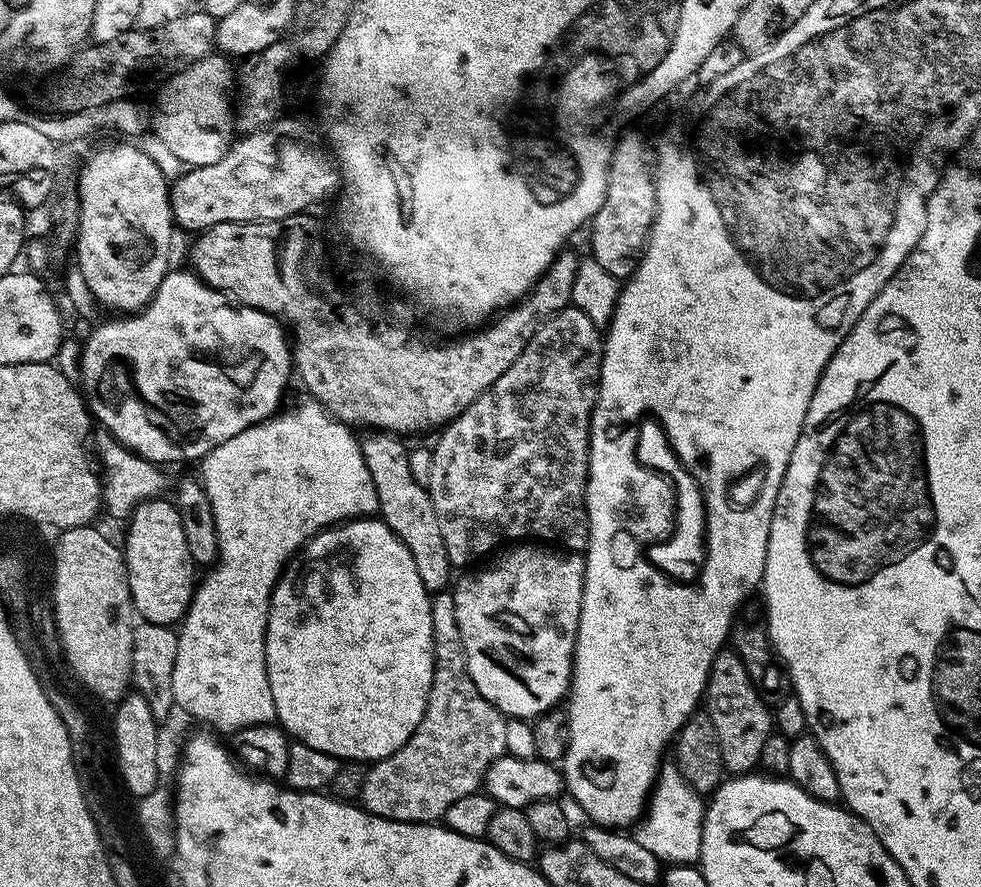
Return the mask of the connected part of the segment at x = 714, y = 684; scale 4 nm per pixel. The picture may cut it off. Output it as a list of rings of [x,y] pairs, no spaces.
[[[722,650],[714,658],[708,675],[706,711],[710,722],[714,722],[714,734],[718,734],[725,769],[732,774],[751,773],[760,763],[766,738],[774,731],[774,716],[736,652]]]

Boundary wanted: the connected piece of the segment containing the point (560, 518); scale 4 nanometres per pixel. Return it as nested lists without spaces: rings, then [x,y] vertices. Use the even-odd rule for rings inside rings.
[[[566,307],[548,317],[538,330],[526,342],[526,350],[518,354],[518,362],[486,390],[456,420],[452,420],[439,433],[440,441],[432,452],[432,461],[428,464],[426,487],[434,502],[434,514],[438,514],[438,530],[442,530],[442,542],[446,542],[448,561],[453,569],[464,570],[475,565],[479,556],[487,554],[491,548],[509,542],[524,542],[531,538],[536,542],[551,542],[570,552],[583,553],[588,546],[588,511],[584,505],[584,491],[588,485],[588,421],[592,418],[592,408],[596,404],[596,389],[600,378],[600,355],[604,353],[602,332],[597,324],[590,322],[582,310]]]

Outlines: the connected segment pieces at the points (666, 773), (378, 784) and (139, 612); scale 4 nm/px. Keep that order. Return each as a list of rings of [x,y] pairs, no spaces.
[[[665,763],[648,797],[646,811],[635,825],[635,838],[642,842],[644,849],[650,850],[650,854],[654,854],[665,865],[695,865],[702,850],[705,807],[701,793],[696,792],[684,781],[675,763]]]
[[[448,590],[432,596],[432,653],[434,678],[422,722],[418,722],[418,730],[410,734],[408,741],[393,756],[375,761],[365,774],[358,800],[370,814],[415,824],[439,821],[446,810],[458,802],[458,798],[466,798],[466,794],[477,791],[483,785],[489,766],[509,751],[509,721],[493,704],[486,702],[482,694],[478,694],[478,686],[474,686],[474,678],[470,678],[462,634],[458,634],[458,614],[454,614],[454,598]]]
[[[141,497],[131,505],[128,515],[123,517],[124,541],[118,544],[118,551],[126,570],[130,610],[142,624],[179,625],[194,591],[194,557],[190,542],[186,542],[186,530],[182,530],[182,517],[178,515],[175,499]]]

